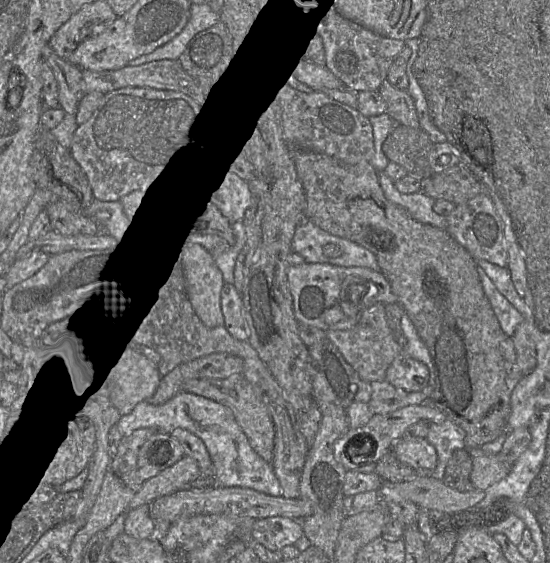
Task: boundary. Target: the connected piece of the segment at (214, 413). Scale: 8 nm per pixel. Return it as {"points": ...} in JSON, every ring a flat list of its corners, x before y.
{"points":[[181,391,160,405,144,400,139,402,130,413,122,415,116,426,122,436,127,436,139,428,152,428,164,433,171,433,176,428,186,429,204,442,211,457,213,474,218,486,244,487,273,497,282,496,281,486,272,463,266,462,253,450,232,411,212,399]]}

